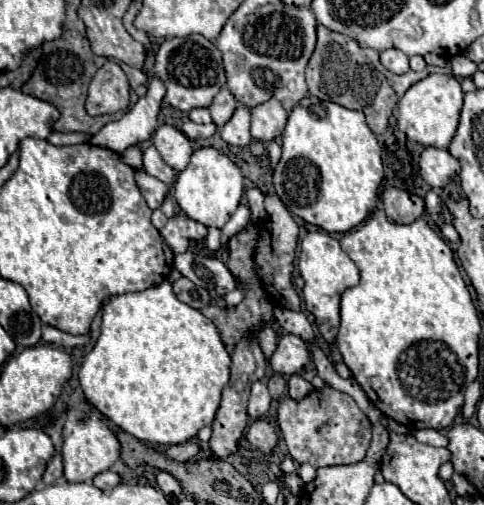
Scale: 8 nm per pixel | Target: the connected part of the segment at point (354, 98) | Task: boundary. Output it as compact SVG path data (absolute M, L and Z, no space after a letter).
M322 25L316 27L318 33L318 43L314 49L314 55L306 67L306 81L310 95L322 99L322 101L332 101L348 109L364 111L368 127L380 135L388 127L388 119L396 107L396 101L408 91L410 85L416 81L424 79L430 73L450 73L450 67L432 67L428 65L424 71L408 71L404 75L394 75L386 71L380 63L378 51L362 47L360 43L354 43L354 39L346 39L346 35L330 31Z

